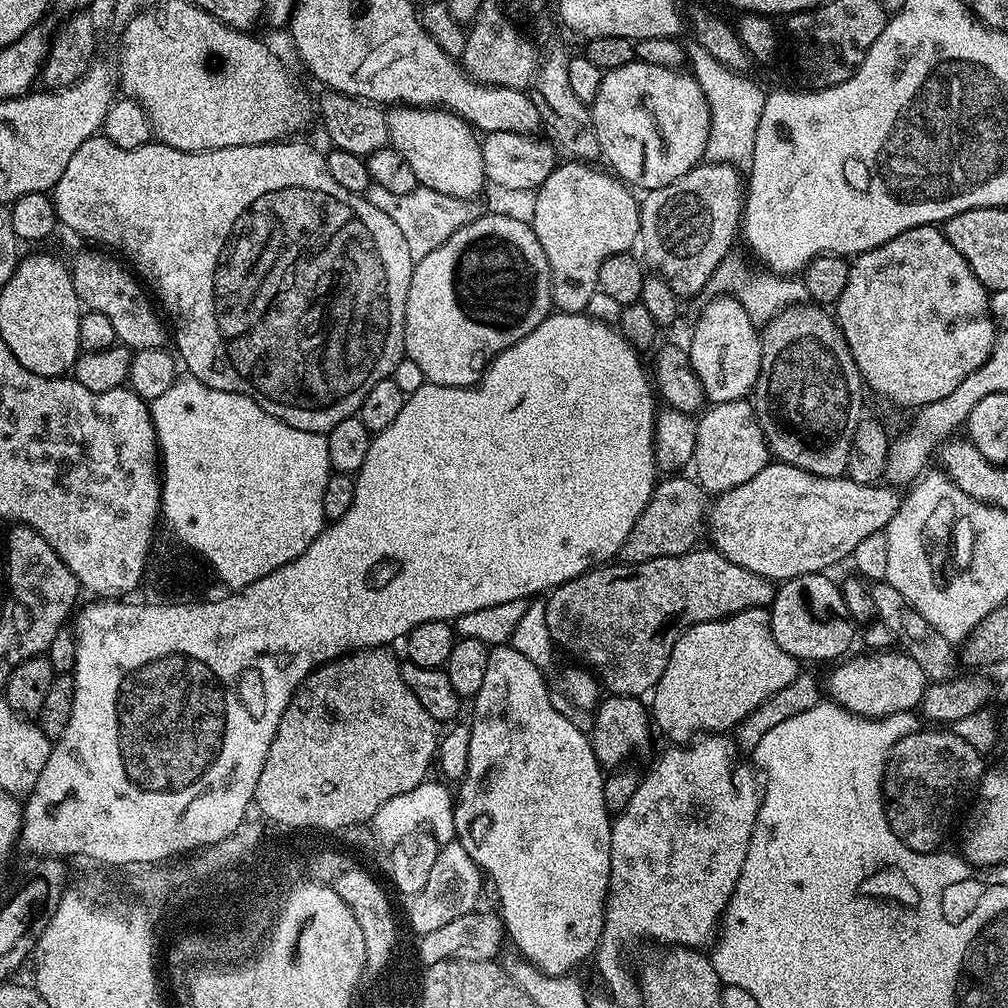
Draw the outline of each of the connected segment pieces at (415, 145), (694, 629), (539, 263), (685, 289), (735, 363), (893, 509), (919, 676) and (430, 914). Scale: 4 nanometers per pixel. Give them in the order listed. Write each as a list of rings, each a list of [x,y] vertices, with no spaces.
[[[396,106],[387,113],[388,117],[388,139],[391,147],[398,150],[398,154],[402,154],[402,158],[406,158],[406,162],[410,162],[410,170],[414,170],[417,181],[423,187],[430,190],[438,190],[442,194],[450,194],[454,198],[462,198],[463,200],[472,200],[476,198],[483,188],[486,188],[486,177],[484,174],[484,163],[482,162],[482,150],[480,149],[481,141],[478,139],[477,133],[471,124],[467,124],[461,116],[455,116],[453,112],[448,112],[445,108],[409,108],[407,106]]]
[[[747,608],[733,616],[726,616],[723,620],[711,620],[710,622],[702,622],[690,626],[678,638],[678,642],[674,642],[674,650],[670,650],[670,658],[666,662],[666,670],[662,670],[662,678],[655,681],[654,687],[650,693],[650,720],[653,725],[660,727],[660,732],[666,739],[672,740],[673,745],[684,746],[689,742],[697,739],[701,734],[724,734],[729,730],[735,729],[737,724],[742,722],[742,718],[746,718],[746,714],[750,714],[762,702],[766,702],[766,698],[770,698],[774,694],[778,694],[778,690],[782,690],[782,686],[790,686],[790,682],[794,682],[794,678],[800,675],[802,671],[801,665],[790,654],[786,654],[786,650],[782,650],[782,646],[778,646],[778,642],[774,642],[774,634],[772,633],[772,614],[768,608]]]
[[[500,212],[493,216],[480,214],[450,234],[442,246],[430,250],[426,258],[415,261],[406,298],[404,351],[418,364],[427,383],[470,388],[480,381],[484,369],[501,350],[526,338],[552,311],[550,266],[531,223]]]
[[[701,162],[670,186],[643,193],[635,247],[642,248],[649,269],[663,277],[681,299],[704,292],[713,272],[731,253],[732,239],[742,228],[745,183],[734,164]]]
[[[713,295],[709,300],[692,328],[692,341],[686,344],[688,361],[698,374],[698,382],[702,382],[709,405],[743,400],[756,386],[762,362],[760,332],[732,295]]]
[[[770,462],[762,470],[758,470],[758,474],[754,474],[754,478],[750,478],[750,482],[742,482],[742,486],[734,486],[734,490],[726,490],[719,493],[711,501],[706,517],[706,536],[707,539],[712,539],[710,541],[711,547],[715,551],[721,552],[726,558],[730,558],[730,562],[734,562],[738,566],[742,566],[746,570],[750,570],[754,574],[758,574],[762,578],[773,582],[793,580],[802,574],[827,573],[832,570],[828,568],[834,567],[839,560],[847,561],[851,557],[854,546],[858,546],[858,542],[866,542],[866,538],[881,535],[887,529],[890,518],[894,518],[894,514],[898,514],[902,499],[901,493],[896,493],[899,491],[892,486],[880,487],[882,486],[879,483],[859,484],[849,480],[846,475],[819,476],[818,474],[810,474],[806,470],[798,470],[798,466]]]
[[[892,650],[864,654],[845,659],[833,667],[835,669],[824,680],[829,699],[848,712],[872,719],[917,709],[930,682],[920,665],[908,655]]]
[[[457,840],[445,843],[439,849],[424,888],[409,901],[408,918],[413,930],[423,936],[475,911],[482,894],[482,882],[484,883],[483,872],[466,852],[466,848]]]

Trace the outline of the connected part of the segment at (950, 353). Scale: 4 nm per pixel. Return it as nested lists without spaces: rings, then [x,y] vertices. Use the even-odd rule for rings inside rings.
[[[923,224],[900,232],[898,238],[890,238],[890,242],[869,252],[863,252],[861,256],[855,257],[849,263],[849,278],[841,296],[834,303],[834,315],[840,326],[840,333],[848,343],[850,354],[858,366],[861,381],[869,389],[872,387],[878,395],[885,396],[886,399],[893,400],[894,403],[901,404],[904,408],[918,410],[924,404],[938,402],[938,398],[946,398],[946,394],[954,394],[954,389],[961,384],[962,378],[974,374],[974,370],[978,370],[978,366],[982,366],[982,362],[986,362],[986,358],[992,353],[992,347],[998,335],[998,327],[989,312],[989,295],[988,289],[982,286],[982,282],[978,282],[978,278],[974,278],[974,274],[962,258],[962,254],[958,254],[958,250],[954,250],[954,246],[950,246],[943,231],[937,225]]]

